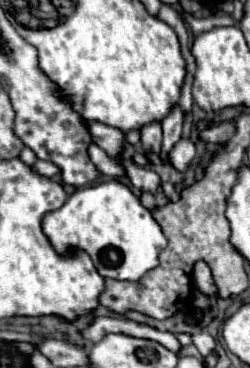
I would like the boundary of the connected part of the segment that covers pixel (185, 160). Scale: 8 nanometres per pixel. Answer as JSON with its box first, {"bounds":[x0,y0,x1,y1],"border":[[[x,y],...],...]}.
{"bounds":[169,139,195,171],"border":[[[179,139],[175,143],[175,149],[171,149],[171,153],[169,153],[169,161],[179,171],[185,171],[193,157],[195,157],[195,145],[191,143],[191,139]]]}

